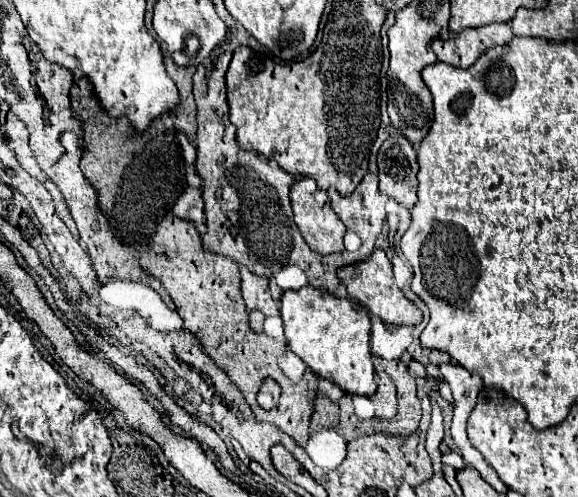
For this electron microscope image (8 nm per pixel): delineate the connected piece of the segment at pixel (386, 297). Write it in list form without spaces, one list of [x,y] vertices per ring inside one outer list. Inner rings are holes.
[[[375,250],[367,260],[363,262],[355,262],[351,266],[343,266],[337,270],[339,280],[347,286],[347,292],[351,298],[359,300],[363,306],[367,306],[375,316],[379,316],[385,324],[393,324],[393,326],[401,326],[401,324],[419,324],[423,320],[423,314],[417,306],[413,306],[403,292],[397,288],[395,284],[395,276],[393,276],[393,266],[387,260],[383,250]]]

